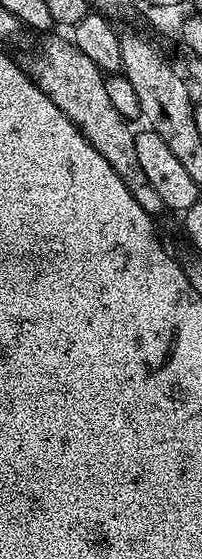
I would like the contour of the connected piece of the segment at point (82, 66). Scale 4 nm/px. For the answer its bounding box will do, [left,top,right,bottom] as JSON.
[27,35,166,217]

